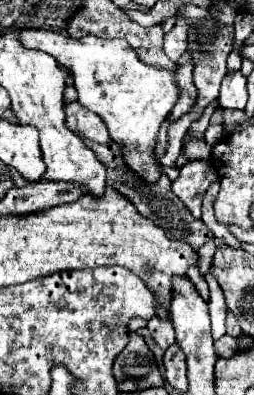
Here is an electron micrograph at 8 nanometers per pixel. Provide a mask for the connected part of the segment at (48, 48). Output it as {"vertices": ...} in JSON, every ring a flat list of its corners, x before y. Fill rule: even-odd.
{"vertices":[[36,29,24,31,20,41,24,47,40,49,56,57,56,61,72,73,74,87,78,89,78,101,102,117,110,137,122,145,126,163,146,181,156,181,160,175,160,165,154,157,156,133,180,99,180,87,176,83,178,69,146,65,124,39,102,39,96,35,74,39,60,31]]}

